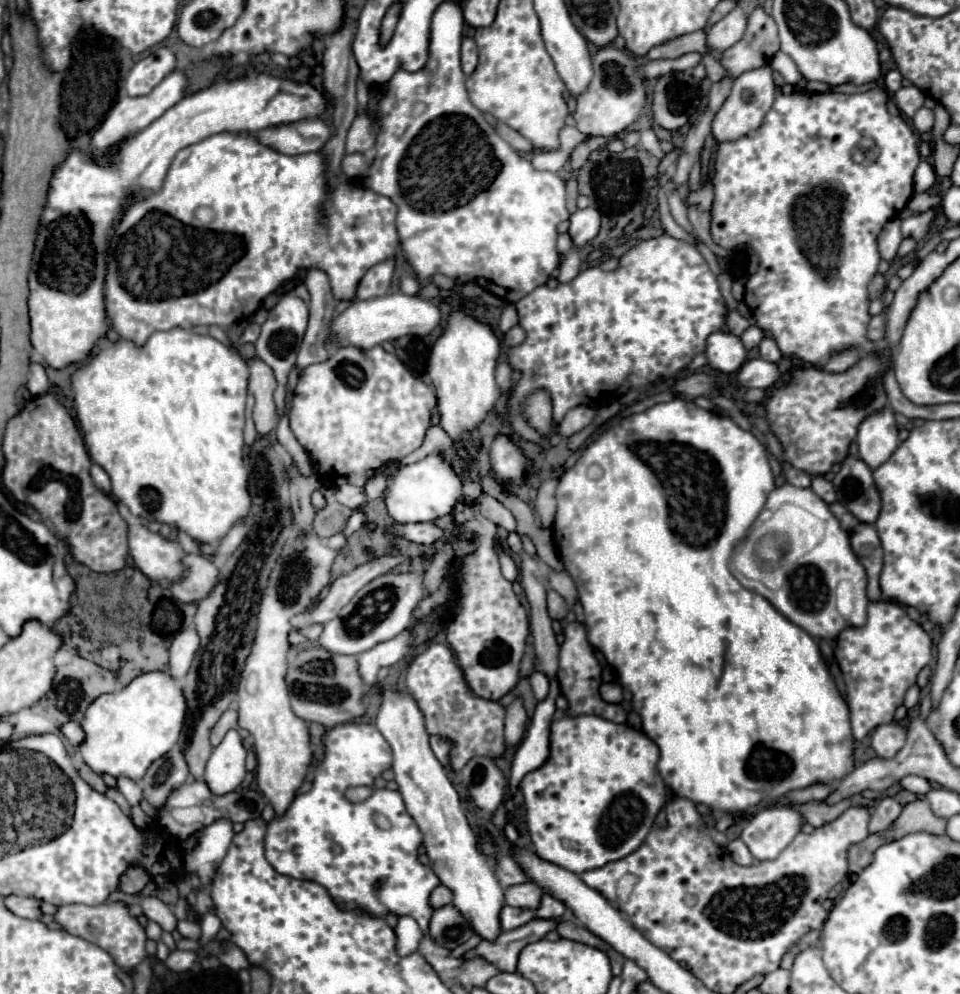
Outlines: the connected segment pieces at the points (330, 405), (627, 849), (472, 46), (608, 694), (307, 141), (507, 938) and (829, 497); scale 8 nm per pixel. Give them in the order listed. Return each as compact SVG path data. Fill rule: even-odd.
M342 346L332 358L320 364L306 366L298 374L298 384L292 392L290 404L290 428L298 442L312 458L312 466L324 486L340 486L348 482L352 486L364 486L370 476L382 470L386 464L396 462L422 446L424 434L430 426L430 416L438 406L438 398L430 386L412 376L412 372L382 346L370 350L354 350Z
M576 716L552 722L550 758L538 770L528 772L520 784L534 852L576 874L632 854L644 842L658 812L668 802L668 788L656 768L658 758L658 746L642 730L634 730L628 724L616 724L598 716Z
M472 38L462 40L462 70L466 76L474 72L474 66L478 64L478 48Z
M614 682L602 684L602 686L600 686L600 694L602 694L602 698L604 698L606 702L614 702L614 704L622 702L622 686L620 686L620 684L614 684Z
M308 118L308 120L298 120L298 122L290 122L290 124L278 124L278 126L270 126L258 132L252 132L252 136L280 152L280 154L308 154L308 152L318 152L326 138L330 138L330 128L318 120L318 118Z
M534 918L534 920L530 920L528 924L524 924L524 926L516 928L516 930L502 932L496 942L480 940L478 946L474 946L472 950L468 950L464 954L464 958L480 956L480 958L488 960L490 964L494 964L502 972L514 972L520 950L530 942L542 940L546 936L546 932L554 930L554 928L556 928L554 920Z
M824 476L812 478L812 490L814 490L826 504L832 504L832 502L836 500L834 486L832 486L832 482L828 482Z

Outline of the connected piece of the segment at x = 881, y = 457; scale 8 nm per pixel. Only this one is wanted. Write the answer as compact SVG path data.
M882 410L882 414L872 414L858 428L858 458L866 462L872 470L882 466L890 454L898 448L898 428L894 414Z

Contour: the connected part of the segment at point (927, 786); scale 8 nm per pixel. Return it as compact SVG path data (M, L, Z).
M906 776L906 778L900 780L900 784L902 784L904 790L910 790L918 796L924 796L932 790L932 784L926 778L920 778L920 776Z

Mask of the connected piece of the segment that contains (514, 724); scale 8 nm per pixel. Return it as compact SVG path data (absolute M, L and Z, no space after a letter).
M520 698L512 700L512 704L506 708L506 742L510 748L514 748L526 730L526 710L524 702Z

